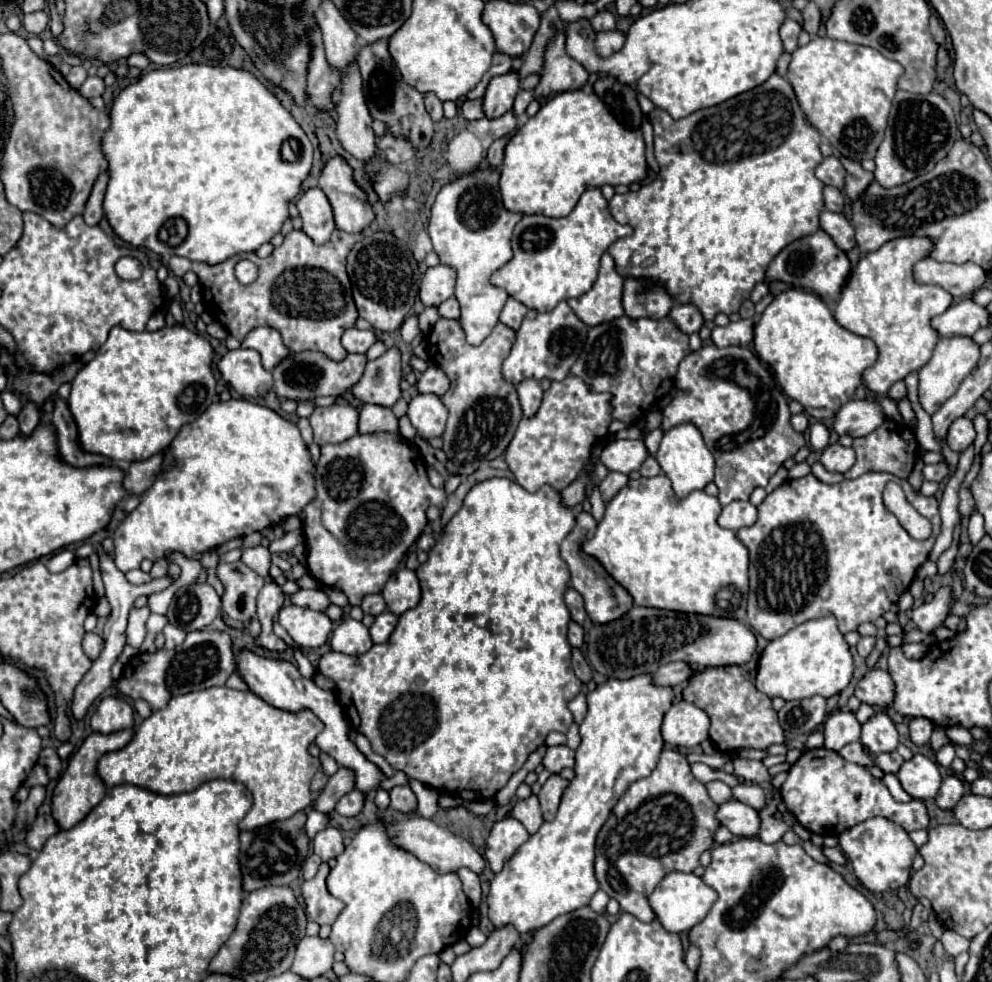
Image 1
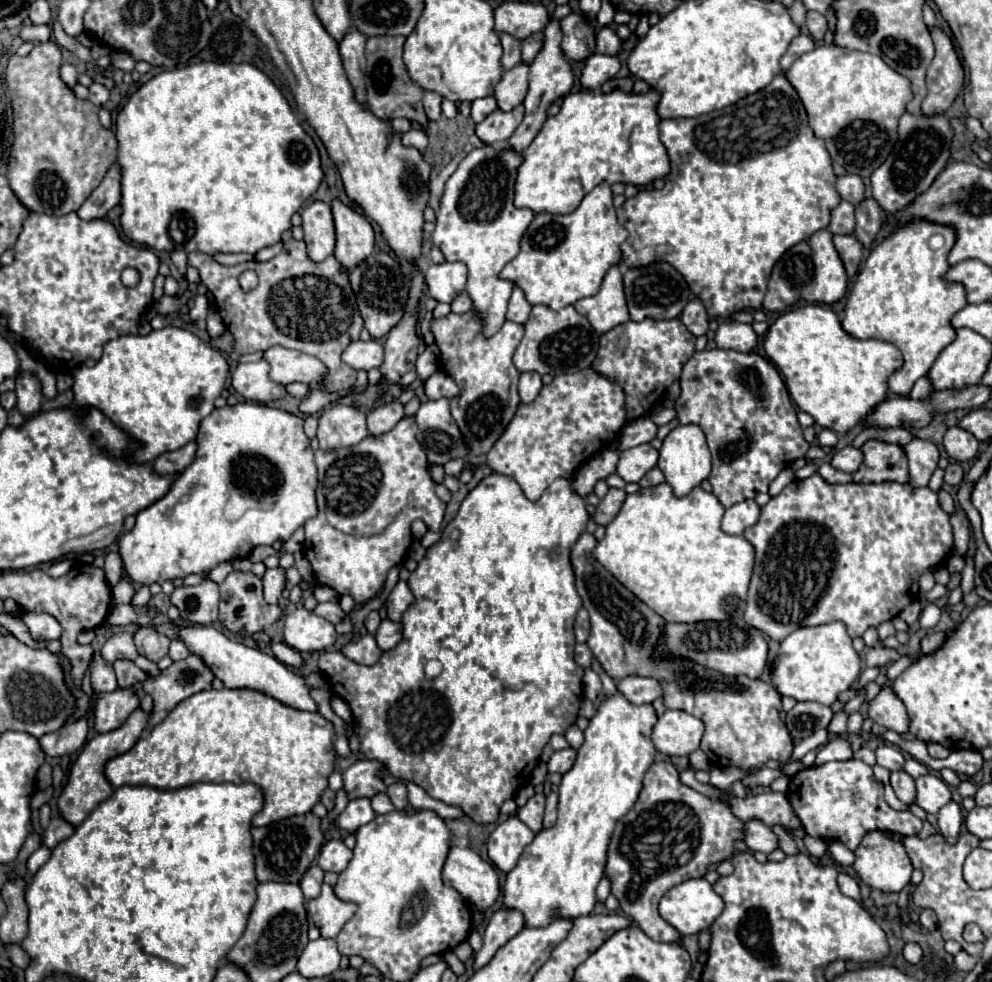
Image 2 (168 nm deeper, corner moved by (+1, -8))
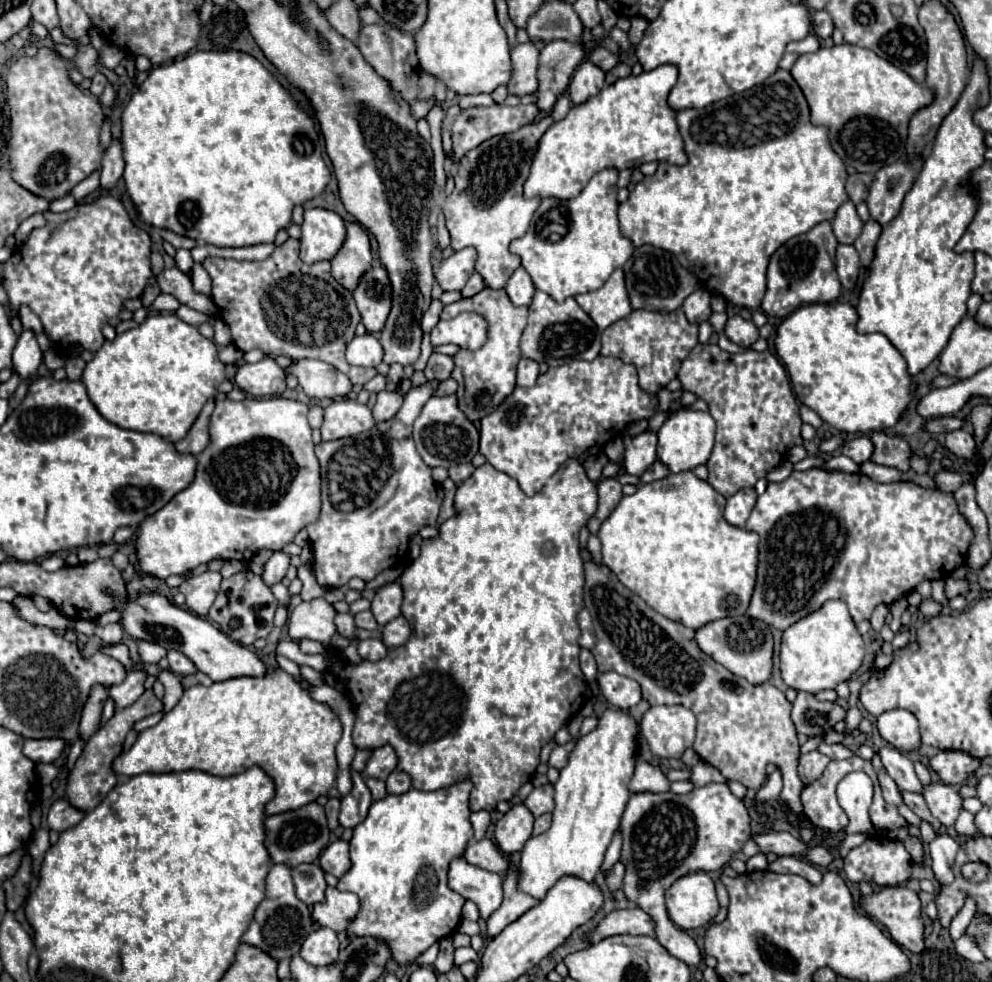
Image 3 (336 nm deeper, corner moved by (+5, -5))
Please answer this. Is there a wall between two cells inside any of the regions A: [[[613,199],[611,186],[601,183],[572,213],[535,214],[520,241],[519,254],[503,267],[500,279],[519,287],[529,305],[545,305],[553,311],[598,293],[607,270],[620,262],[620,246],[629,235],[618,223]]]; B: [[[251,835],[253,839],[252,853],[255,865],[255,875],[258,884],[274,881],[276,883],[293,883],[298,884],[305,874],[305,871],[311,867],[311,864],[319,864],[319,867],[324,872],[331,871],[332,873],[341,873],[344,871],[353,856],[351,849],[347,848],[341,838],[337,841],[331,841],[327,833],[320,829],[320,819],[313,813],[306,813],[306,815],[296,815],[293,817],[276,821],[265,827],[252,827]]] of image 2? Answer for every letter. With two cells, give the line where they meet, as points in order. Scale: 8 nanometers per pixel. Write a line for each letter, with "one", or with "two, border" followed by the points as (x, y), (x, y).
A: one
B: two, border (327, 837), (315, 856), (315, 862)

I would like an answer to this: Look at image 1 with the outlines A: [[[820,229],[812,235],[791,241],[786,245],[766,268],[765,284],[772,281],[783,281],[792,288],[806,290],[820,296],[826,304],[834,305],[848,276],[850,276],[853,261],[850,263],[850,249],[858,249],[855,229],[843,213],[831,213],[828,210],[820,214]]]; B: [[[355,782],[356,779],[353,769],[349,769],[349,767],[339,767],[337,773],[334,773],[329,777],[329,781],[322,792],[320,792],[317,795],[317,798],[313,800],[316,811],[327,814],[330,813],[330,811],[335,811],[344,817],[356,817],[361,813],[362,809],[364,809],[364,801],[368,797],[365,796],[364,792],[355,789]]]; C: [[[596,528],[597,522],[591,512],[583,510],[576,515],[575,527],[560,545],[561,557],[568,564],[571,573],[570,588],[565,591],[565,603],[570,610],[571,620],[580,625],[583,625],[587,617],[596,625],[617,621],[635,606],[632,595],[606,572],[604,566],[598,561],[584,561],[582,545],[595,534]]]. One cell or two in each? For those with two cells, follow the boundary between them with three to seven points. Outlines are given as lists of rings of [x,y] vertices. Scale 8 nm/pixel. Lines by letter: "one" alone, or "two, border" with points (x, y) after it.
A: two, border (821, 227), (833, 242), (848, 254)
B: two, border (354, 789), (345, 794), (335, 804), (335, 810)
C: two, border (570, 587), (583, 598), (584, 610), (587, 616)

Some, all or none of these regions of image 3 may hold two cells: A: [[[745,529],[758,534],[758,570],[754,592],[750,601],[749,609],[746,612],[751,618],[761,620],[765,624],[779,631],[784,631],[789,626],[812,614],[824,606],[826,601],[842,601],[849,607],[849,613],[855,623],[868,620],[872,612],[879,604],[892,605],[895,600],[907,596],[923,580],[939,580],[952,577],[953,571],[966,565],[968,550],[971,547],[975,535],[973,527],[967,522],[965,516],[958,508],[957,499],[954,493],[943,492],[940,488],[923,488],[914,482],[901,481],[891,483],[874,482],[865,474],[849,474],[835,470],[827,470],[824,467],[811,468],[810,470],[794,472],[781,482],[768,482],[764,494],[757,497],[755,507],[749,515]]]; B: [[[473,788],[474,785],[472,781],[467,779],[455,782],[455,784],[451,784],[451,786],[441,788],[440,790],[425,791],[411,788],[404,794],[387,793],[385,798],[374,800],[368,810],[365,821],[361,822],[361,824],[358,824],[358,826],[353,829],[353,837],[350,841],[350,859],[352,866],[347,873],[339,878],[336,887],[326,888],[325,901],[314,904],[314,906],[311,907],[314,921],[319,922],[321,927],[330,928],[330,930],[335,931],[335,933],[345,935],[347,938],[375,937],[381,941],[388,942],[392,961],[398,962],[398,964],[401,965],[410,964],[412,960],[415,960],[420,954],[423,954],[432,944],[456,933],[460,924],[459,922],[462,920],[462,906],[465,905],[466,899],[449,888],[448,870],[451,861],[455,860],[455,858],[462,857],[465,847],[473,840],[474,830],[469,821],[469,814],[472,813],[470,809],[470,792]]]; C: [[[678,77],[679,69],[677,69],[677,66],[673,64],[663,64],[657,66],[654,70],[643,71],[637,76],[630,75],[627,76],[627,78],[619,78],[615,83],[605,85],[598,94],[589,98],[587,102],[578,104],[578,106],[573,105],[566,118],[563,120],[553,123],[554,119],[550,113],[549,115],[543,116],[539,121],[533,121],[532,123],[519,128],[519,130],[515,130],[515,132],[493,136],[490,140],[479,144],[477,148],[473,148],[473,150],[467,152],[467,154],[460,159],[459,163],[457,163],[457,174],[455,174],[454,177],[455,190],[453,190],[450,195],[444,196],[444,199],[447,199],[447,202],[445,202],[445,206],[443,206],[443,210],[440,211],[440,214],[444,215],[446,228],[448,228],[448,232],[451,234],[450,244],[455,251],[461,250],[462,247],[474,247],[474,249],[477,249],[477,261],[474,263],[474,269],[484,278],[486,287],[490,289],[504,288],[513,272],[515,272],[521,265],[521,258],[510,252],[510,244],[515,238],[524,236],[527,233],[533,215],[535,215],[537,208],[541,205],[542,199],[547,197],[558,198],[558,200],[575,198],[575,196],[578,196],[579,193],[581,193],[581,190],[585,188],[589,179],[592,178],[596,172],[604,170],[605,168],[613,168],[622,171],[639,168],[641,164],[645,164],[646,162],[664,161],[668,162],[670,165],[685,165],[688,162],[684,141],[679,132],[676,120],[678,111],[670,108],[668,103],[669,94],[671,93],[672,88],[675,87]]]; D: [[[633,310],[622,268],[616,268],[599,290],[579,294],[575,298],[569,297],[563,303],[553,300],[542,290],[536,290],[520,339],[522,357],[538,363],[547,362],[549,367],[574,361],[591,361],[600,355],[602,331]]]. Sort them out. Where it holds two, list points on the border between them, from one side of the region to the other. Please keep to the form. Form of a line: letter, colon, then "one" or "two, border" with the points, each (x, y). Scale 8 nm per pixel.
A: one
B: two, border (335, 887), (350, 891), (359, 899), (356, 916), (348, 924), (345, 934)
C: two, border (554, 123), (538, 140), (523, 184), (523, 193), (527, 197), (538, 195), (542, 198)
D: two, border (575, 298), (578, 305), (601, 331)

